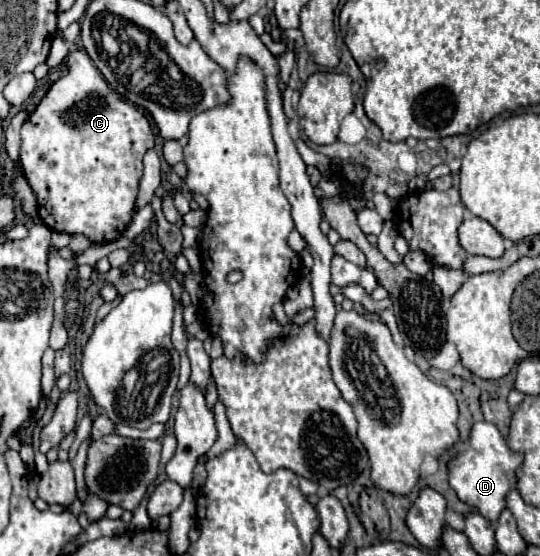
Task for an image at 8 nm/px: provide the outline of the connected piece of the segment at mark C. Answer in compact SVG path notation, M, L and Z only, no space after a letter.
M71 52L63 64L67 66L67 74L49 88L21 128L19 162L37 196L39 216L47 228L67 234L85 234L91 242L103 244L121 236L131 222L139 180L143 176L143 154L153 148L153 130L143 110L121 98L107 84L87 52Z

